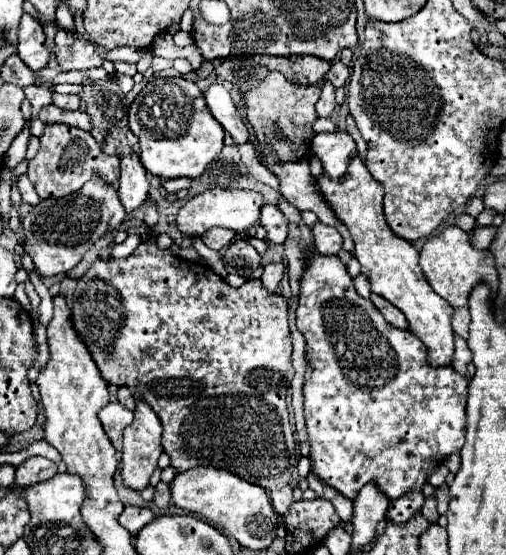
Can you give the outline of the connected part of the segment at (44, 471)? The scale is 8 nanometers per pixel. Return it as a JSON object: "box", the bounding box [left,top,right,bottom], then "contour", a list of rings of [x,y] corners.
{"box":[16,457,56,485],"contour":[[[30,457],[16,469],[16,485],[34,485],[56,475],[56,463],[46,457]]]}

